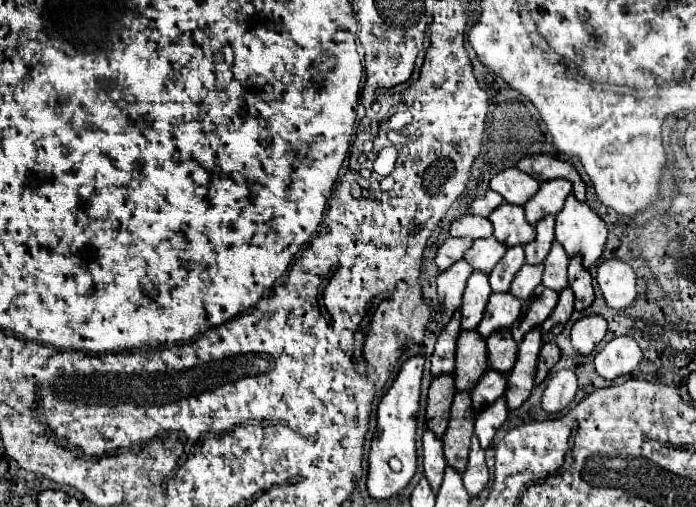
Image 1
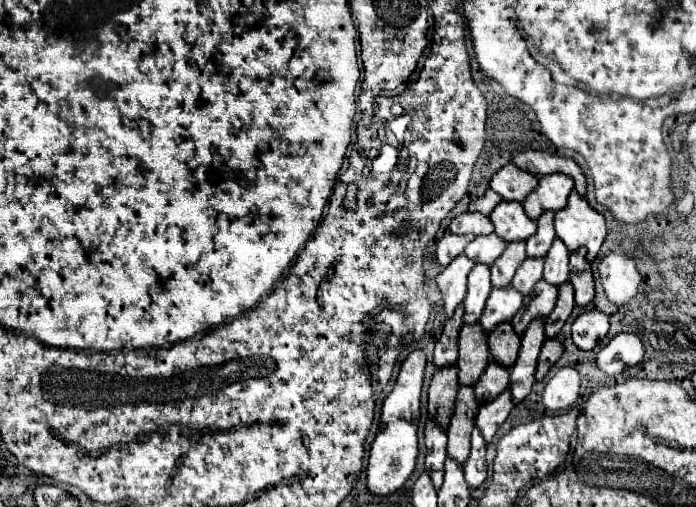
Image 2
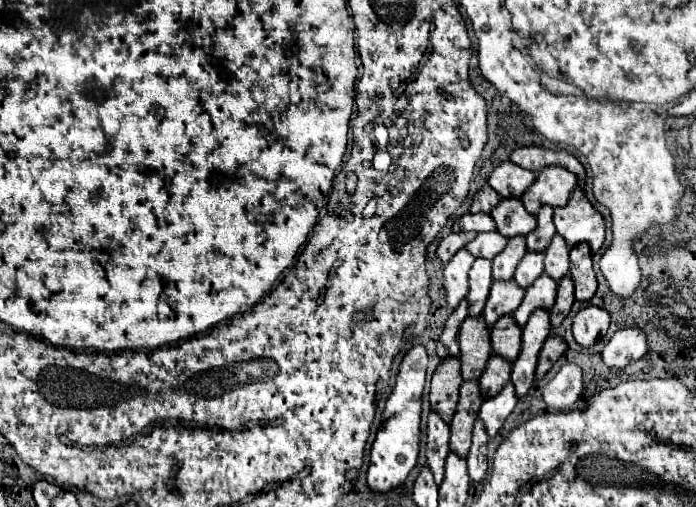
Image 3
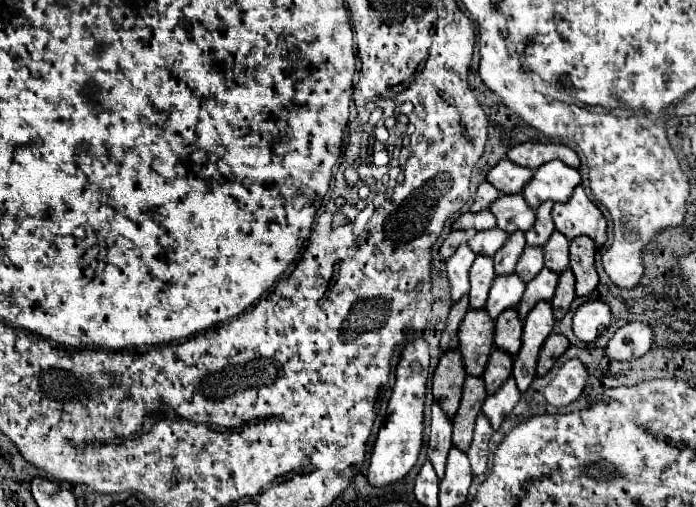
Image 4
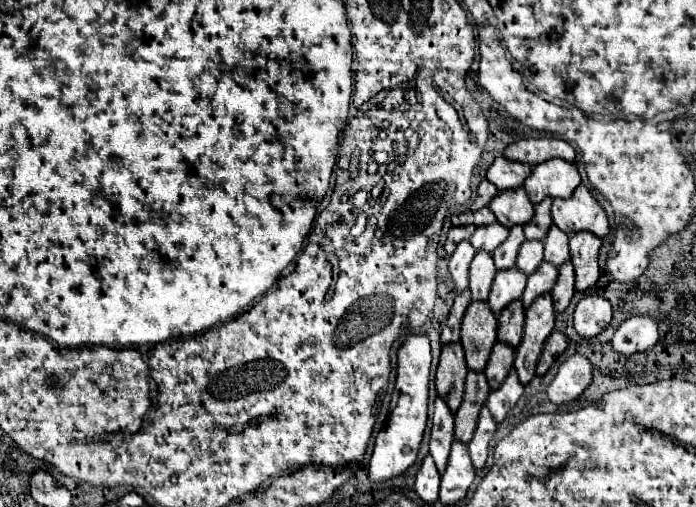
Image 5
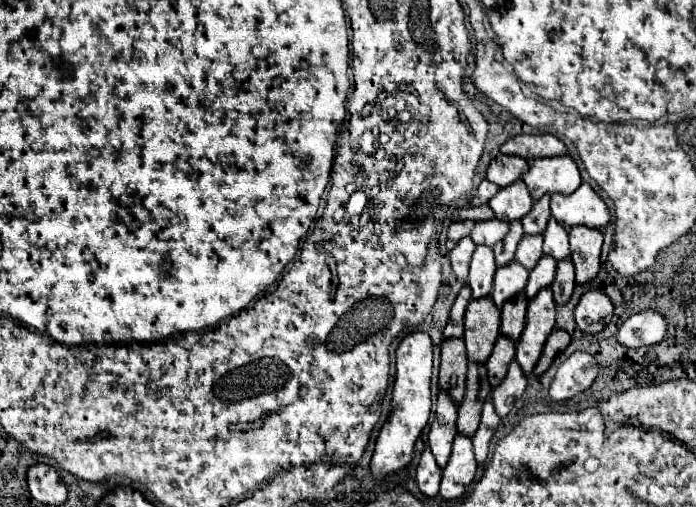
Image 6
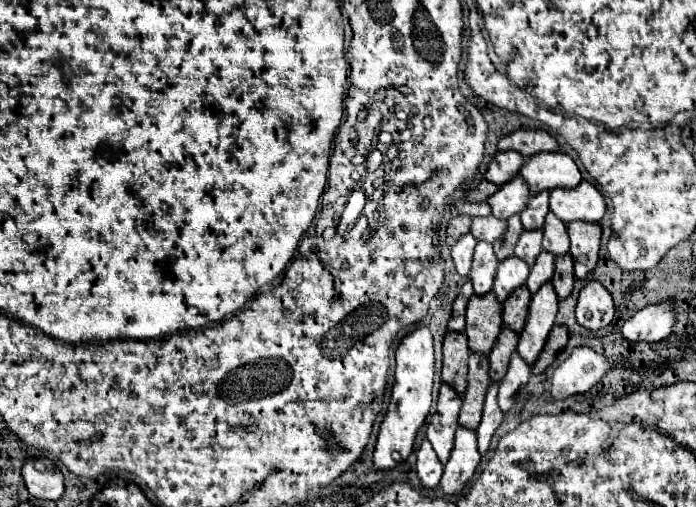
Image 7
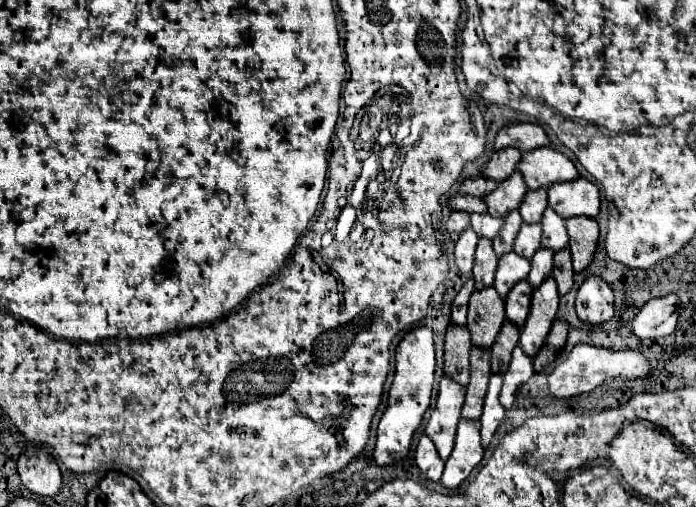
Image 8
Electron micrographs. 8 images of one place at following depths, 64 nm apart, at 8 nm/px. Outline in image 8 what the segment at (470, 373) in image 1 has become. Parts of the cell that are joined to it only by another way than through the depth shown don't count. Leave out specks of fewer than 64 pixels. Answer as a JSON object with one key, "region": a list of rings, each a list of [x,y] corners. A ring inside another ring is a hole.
{"region":[[[494,288],[476,290],[468,304],[468,324],[472,344],[478,348],[490,348],[504,324],[504,300]]]}

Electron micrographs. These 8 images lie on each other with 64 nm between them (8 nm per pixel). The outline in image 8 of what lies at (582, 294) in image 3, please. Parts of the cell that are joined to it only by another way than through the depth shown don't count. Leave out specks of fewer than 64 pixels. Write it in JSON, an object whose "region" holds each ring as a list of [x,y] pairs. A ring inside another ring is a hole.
{"region":[[[580,216],[580,218],[566,220],[566,228],[568,228],[568,236],[570,236],[574,272],[578,274],[578,272],[586,270],[594,260],[594,252],[598,246],[598,222]]]}

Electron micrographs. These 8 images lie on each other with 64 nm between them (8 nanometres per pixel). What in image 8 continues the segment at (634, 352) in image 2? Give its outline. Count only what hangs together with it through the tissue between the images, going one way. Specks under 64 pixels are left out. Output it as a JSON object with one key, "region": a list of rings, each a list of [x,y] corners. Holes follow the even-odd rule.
{"region":[[[674,294],[664,298],[652,298],[646,302],[636,318],[630,322],[630,330],[640,340],[658,340],[674,332],[678,322],[678,298]]]}

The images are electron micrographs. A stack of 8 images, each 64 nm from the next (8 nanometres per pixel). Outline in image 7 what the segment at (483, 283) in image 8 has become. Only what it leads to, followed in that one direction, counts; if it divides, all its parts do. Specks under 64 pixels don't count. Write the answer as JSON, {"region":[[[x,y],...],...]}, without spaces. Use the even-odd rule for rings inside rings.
{"region":[[[478,242],[470,270],[470,282],[474,286],[476,296],[484,296],[492,290],[496,268],[498,268],[498,260],[494,256],[492,246],[488,242]]]}

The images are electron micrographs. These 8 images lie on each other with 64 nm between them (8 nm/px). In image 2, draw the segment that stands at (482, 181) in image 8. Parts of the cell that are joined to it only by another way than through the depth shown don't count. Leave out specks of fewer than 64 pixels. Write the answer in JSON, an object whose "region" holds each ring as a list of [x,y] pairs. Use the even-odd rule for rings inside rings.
{"region":[[[488,188],[484,196],[474,198],[474,200],[470,202],[468,212],[480,212],[480,214],[486,214],[486,216],[488,216],[500,202],[502,202],[502,196],[496,194],[492,188]]]}

